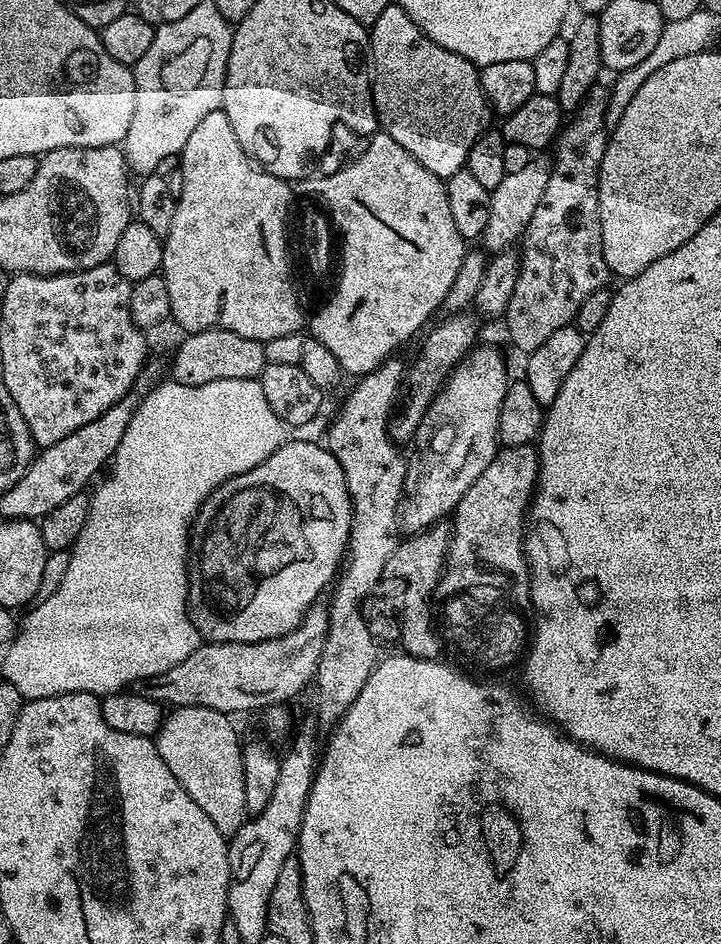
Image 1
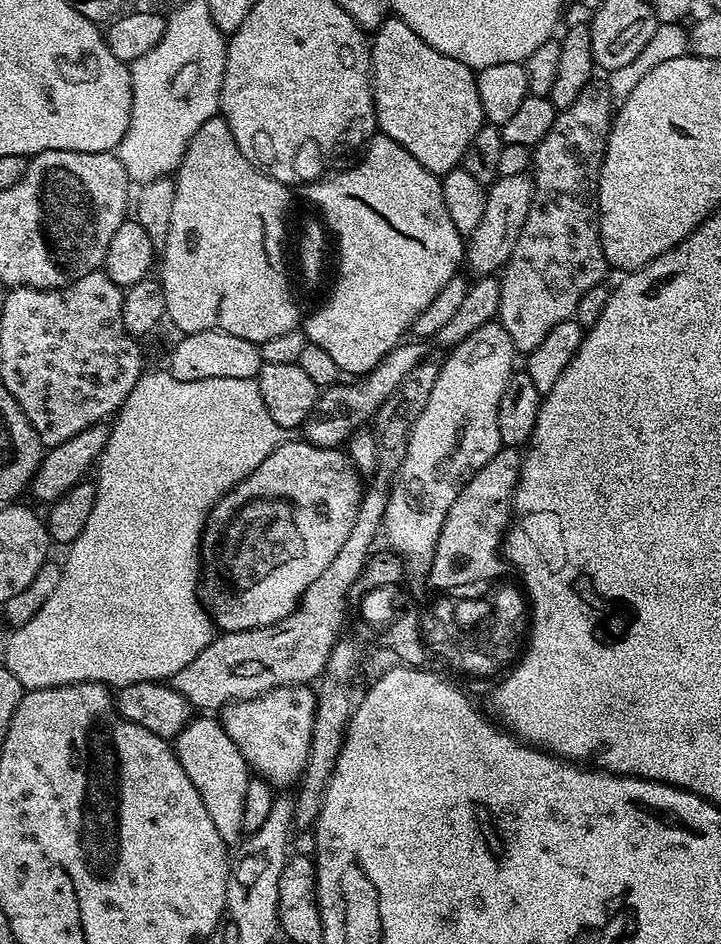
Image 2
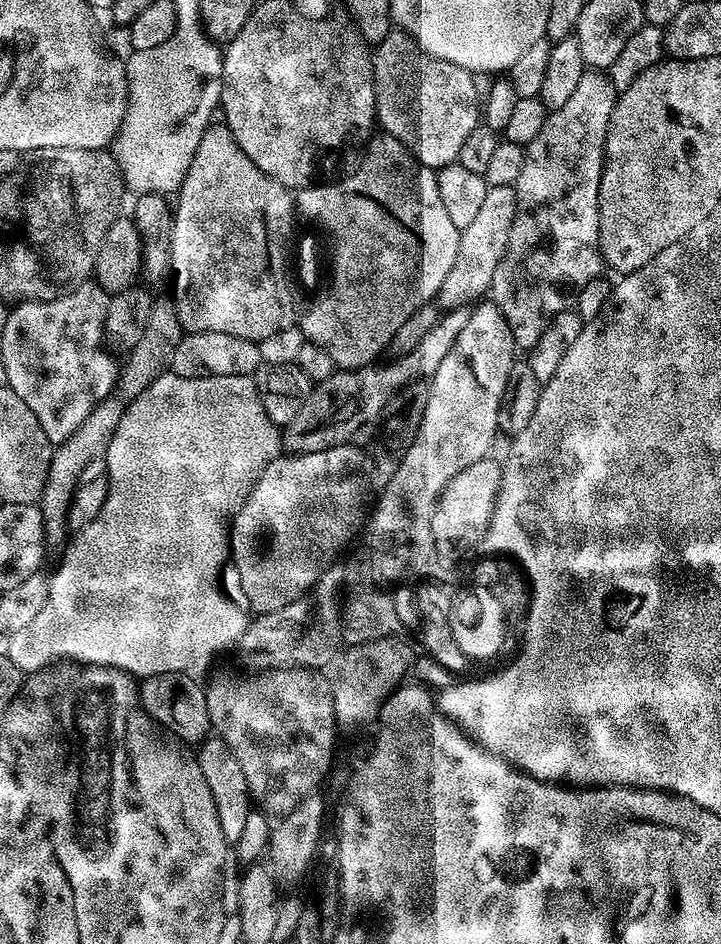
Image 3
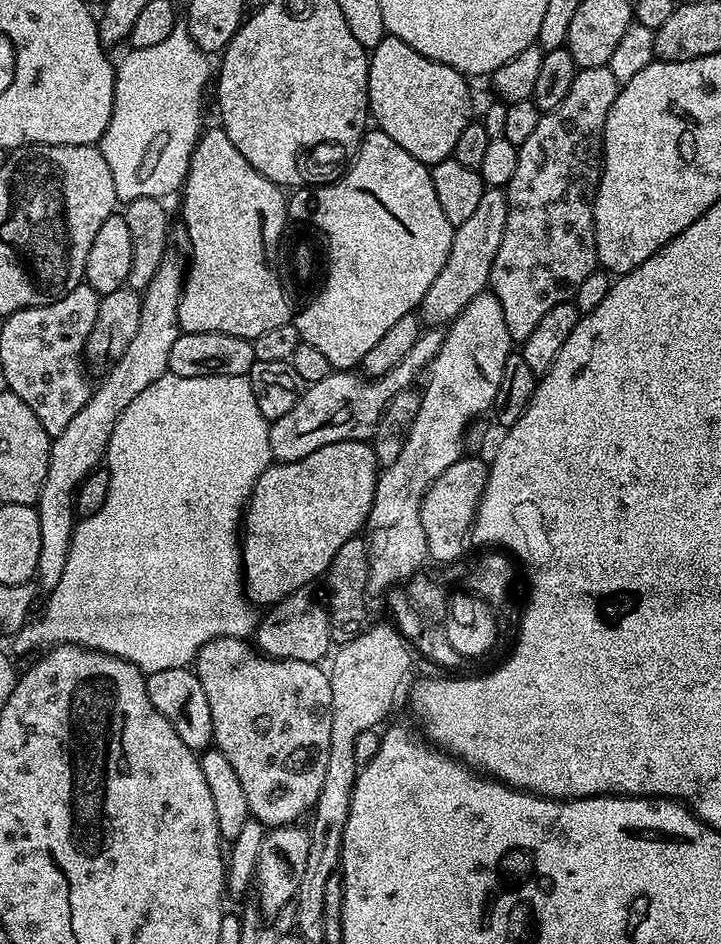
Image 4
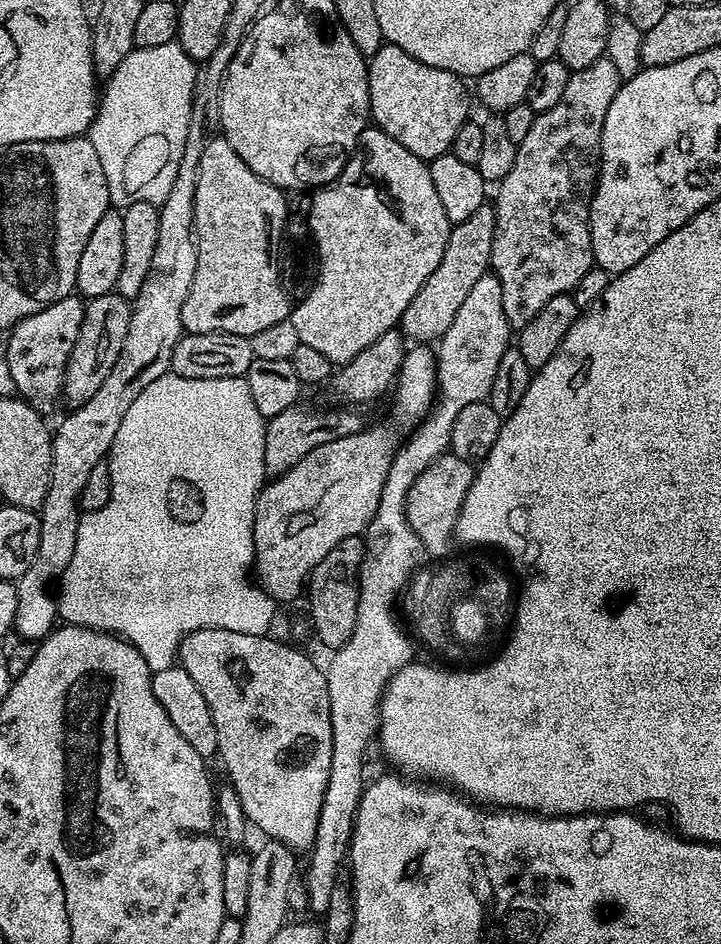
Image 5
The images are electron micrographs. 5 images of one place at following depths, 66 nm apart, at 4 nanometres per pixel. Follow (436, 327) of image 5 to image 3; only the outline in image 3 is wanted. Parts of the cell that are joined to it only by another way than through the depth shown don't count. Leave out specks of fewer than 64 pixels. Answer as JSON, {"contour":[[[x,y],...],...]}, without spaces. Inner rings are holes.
{"contour":[[[488,186],[478,215],[472,219],[470,226],[460,230],[458,254],[454,257],[450,274],[446,274],[442,281],[438,297],[439,303],[445,304],[445,309],[460,310],[463,304],[475,305],[489,295],[494,282],[494,270],[498,270],[498,262],[502,262],[502,254],[506,254],[506,242],[510,242],[510,226],[514,226],[512,212],[504,212],[504,196],[506,189],[502,186]]]}

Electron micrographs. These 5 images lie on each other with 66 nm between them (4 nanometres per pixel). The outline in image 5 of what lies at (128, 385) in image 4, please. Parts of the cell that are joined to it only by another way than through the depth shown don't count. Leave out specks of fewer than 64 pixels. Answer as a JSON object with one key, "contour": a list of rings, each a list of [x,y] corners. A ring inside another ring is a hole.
{"contour":[[[178,170],[178,178],[174,178],[174,186],[170,186],[170,194],[166,194],[163,204],[159,205],[160,217],[158,218],[158,238],[157,246],[154,247],[153,258],[150,261],[148,273],[145,276],[145,281],[142,282],[141,290],[135,299],[131,301],[132,317],[129,322],[129,330],[125,336],[125,341],[122,342],[121,352],[117,356],[117,361],[110,367],[109,374],[106,375],[106,380],[102,382],[102,386],[95,391],[94,396],[90,398],[85,404],[73,407],[68,413],[69,416],[61,422],[60,425],[55,425],[54,435],[52,437],[52,465],[50,466],[50,486],[46,490],[46,498],[42,502],[42,506],[38,510],[40,518],[40,533],[38,534],[38,554],[34,558],[34,562],[30,566],[30,570],[26,570],[26,574],[21,576],[16,584],[16,593],[18,594],[18,608],[16,610],[16,623],[14,625],[15,635],[25,636],[31,642],[39,642],[53,631],[58,624],[58,596],[54,591],[54,585],[59,581],[60,576],[66,570],[66,566],[70,566],[70,558],[74,555],[74,542],[78,542],[78,522],[82,515],[80,511],[80,495],[82,494],[82,486],[86,486],[86,477],[90,475],[90,470],[94,470],[94,466],[105,463],[106,457],[112,451],[112,443],[114,442],[114,434],[118,434],[118,426],[122,426],[122,418],[126,418],[126,410],[130,410],[130,405],[134,403],[134,398],[138,398],[138,394],[142,394],[142,390],[146,390],[146,386],[150,386],[150,382],[154,382],[158,378],[169,375],[172,366],[172,355],[174,354],[174,346],[181,338],[184,332],[182,322],[182,308],[183,303],[186,302],[186,296],[190,293],[190,284],[194,281],[195,267],[198,266],[198,252],[197,252],[197,235],[195,233],[195,191],[198,187],[199,170]]]}

